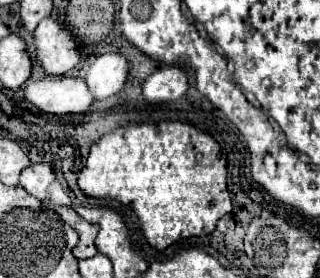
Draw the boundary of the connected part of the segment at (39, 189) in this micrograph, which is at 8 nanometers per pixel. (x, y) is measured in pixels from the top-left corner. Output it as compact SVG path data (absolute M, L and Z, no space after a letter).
M30 164L28 168L22 170L20 176L20 186L26 188L32 196L38 196L40 200L50 198L48 196L48 184L56 180L56 174L50 164Z

